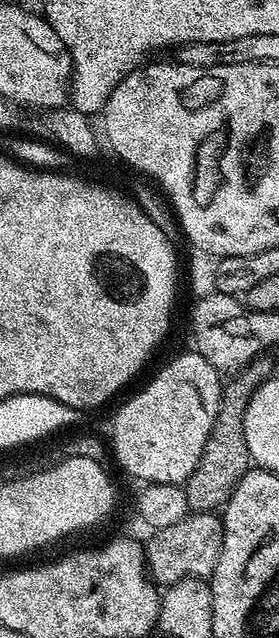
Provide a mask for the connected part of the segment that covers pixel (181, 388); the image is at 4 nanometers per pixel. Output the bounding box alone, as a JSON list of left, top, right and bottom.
[110,349,222,484]

